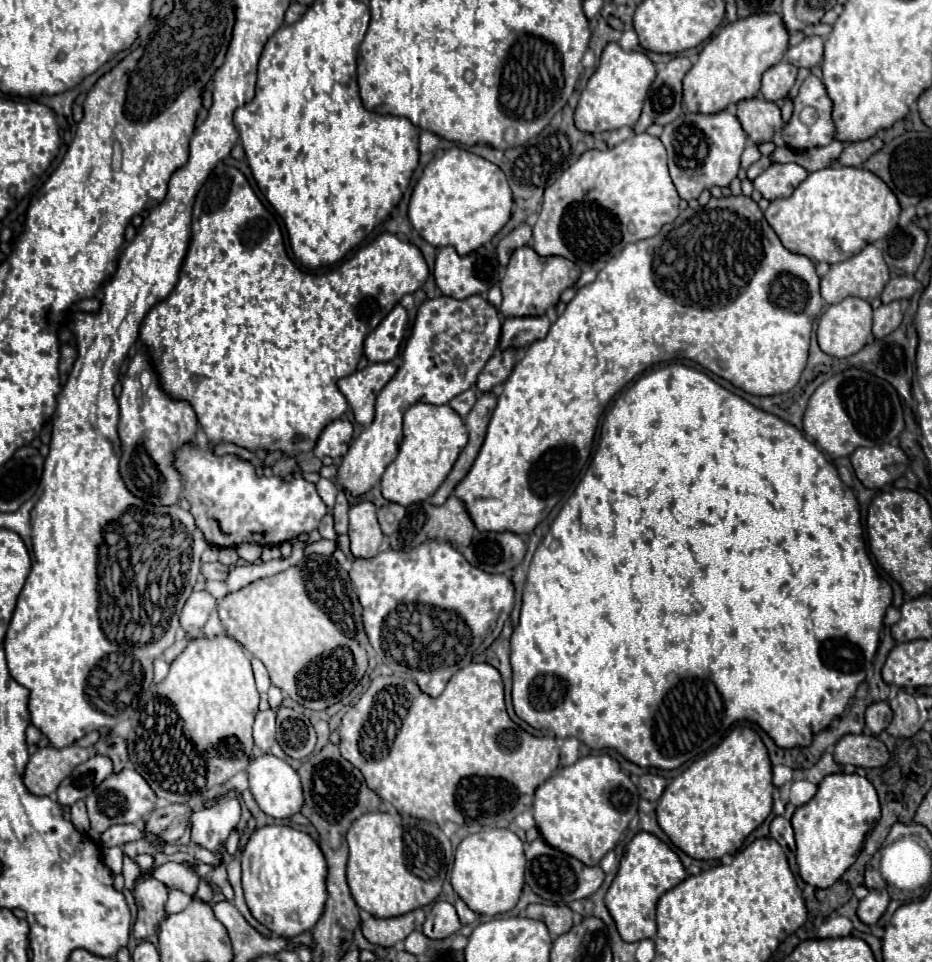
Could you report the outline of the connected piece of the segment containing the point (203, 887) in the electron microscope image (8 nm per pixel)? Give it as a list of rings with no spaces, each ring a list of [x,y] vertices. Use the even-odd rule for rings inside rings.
[[[200,878],[200,884],[198,884],[198,890],[196,890],[194,898],[200,900],[200,902],[212,902],[212,886],[208,884],[208,880]]]

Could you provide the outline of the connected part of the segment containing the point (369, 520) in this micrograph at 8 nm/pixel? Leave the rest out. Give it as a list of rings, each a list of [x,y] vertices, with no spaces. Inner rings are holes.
[[[360,502],[350,508],[348,536],[354,558],[374,558],[380,552],[384,534],[378,526],[376,506],[372,502]]]

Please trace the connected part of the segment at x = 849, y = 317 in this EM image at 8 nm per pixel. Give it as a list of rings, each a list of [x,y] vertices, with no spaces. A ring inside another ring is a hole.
[[[844,298],[842,302],[828,306],[820,316],[818,330],[816,330],[820,350],[834,358],[848,358],[860,352],[870,334],[872,334],[872,308],[862,298]]]

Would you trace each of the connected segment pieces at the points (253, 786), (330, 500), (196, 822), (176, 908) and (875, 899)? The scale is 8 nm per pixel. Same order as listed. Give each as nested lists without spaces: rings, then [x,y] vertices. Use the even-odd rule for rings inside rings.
[[[254,754],[246,772],[248,772],[248,778],[250,778],[250,790],[252,790],[258,806],[268,816],[272,816],[272,818],[290,818],[290,816],[298,814],[302,810],[304,794],[302,794],[300,776],[284,760],[274,758],[270,754],[264,754],[264,756]]]
[[[318,484],[318,494],[324,500],[324,504],[332,510],[334,502],[336,502],[336,494],[338,494],[336,486],[334,484]]]
[[[230,792],[228,798],[220,800],[212,808],[204,808],[200,804],[194,806],[192,814],[192,844],[198,844],[200,848],[206,848],[210,852],[220,852],[230,836],[230,832],[236,828],[240,820],[240,802]]]
[[[170,890],[170,896],[168,896],[168,902],[166,902],[166,916],[172,916],[172,914],[178,914],[180,910],[184,910],[188,906],[188,902],[192,902],[192,896],[180,892],[180,890]]]
[[[870,890],[870,894],[864,900],[860,900],[858,918],[868,926],[876,924],[880,916],[886,912],[888,902],[890,902],[890,896],[886,890]]]

